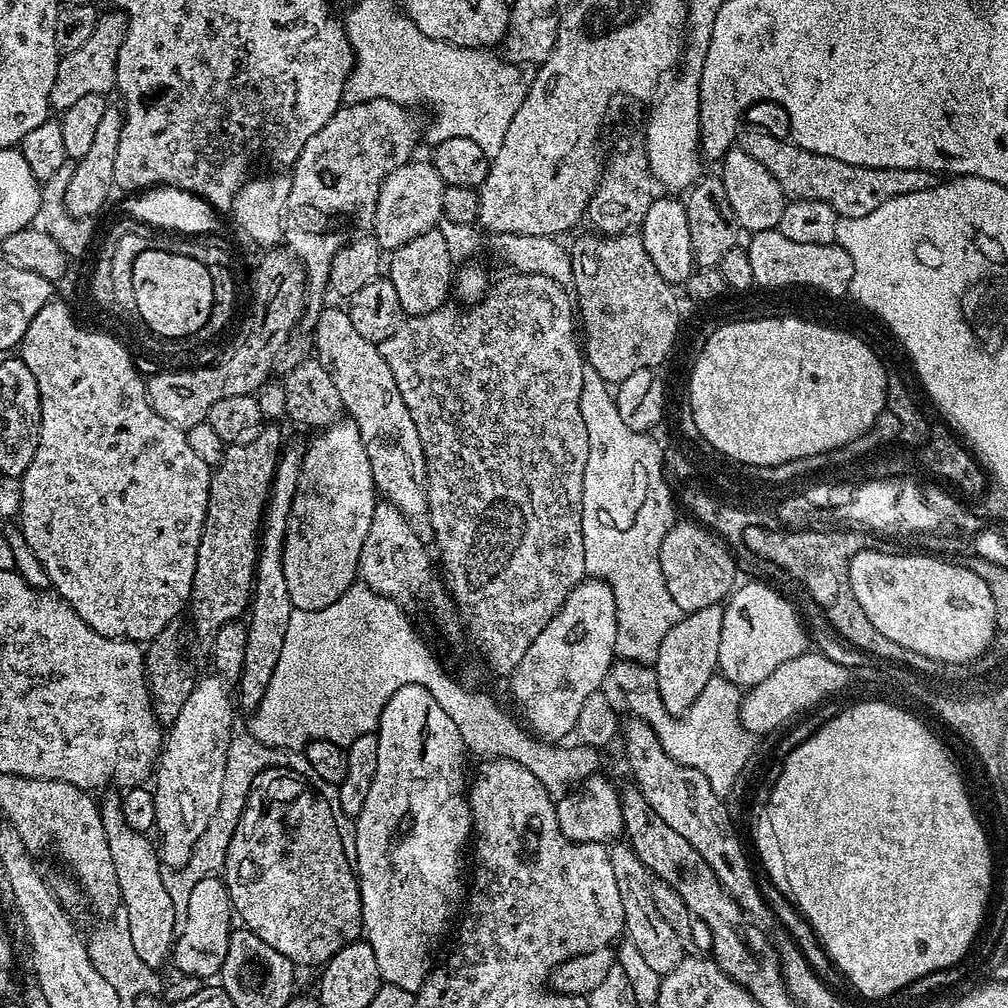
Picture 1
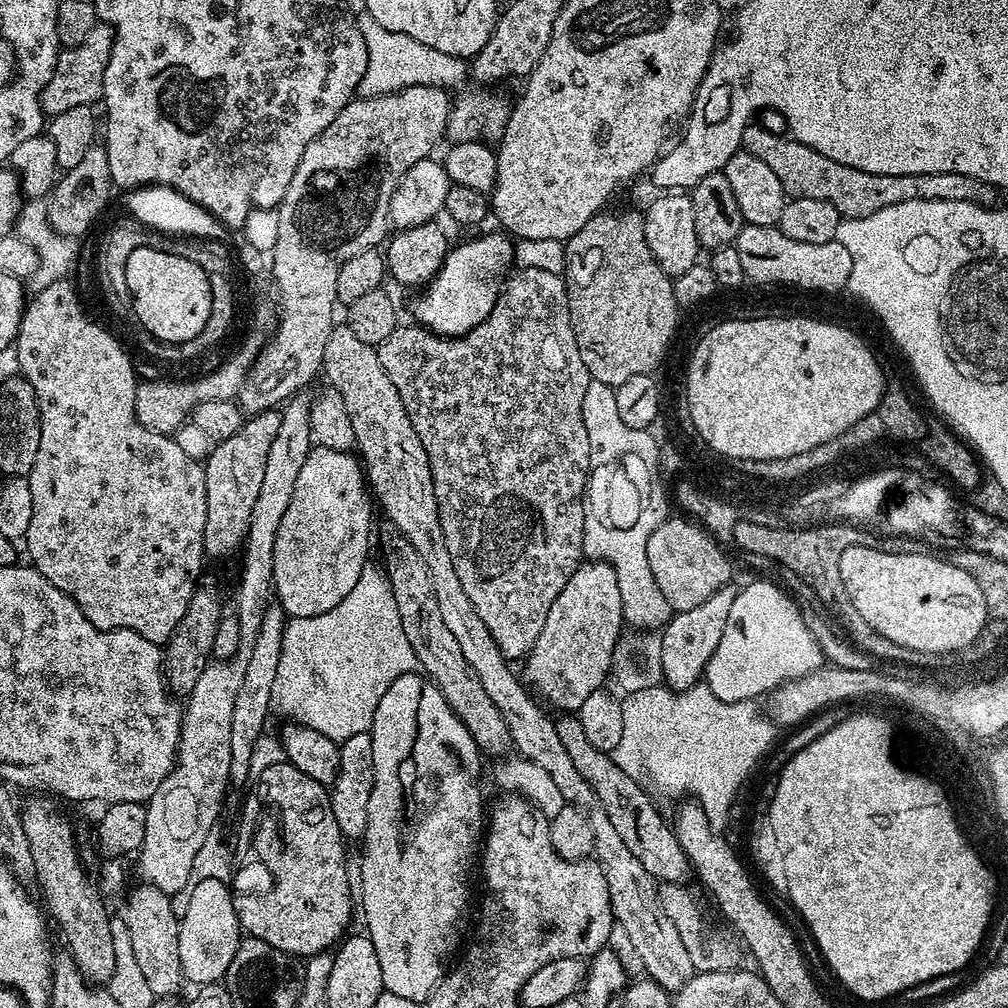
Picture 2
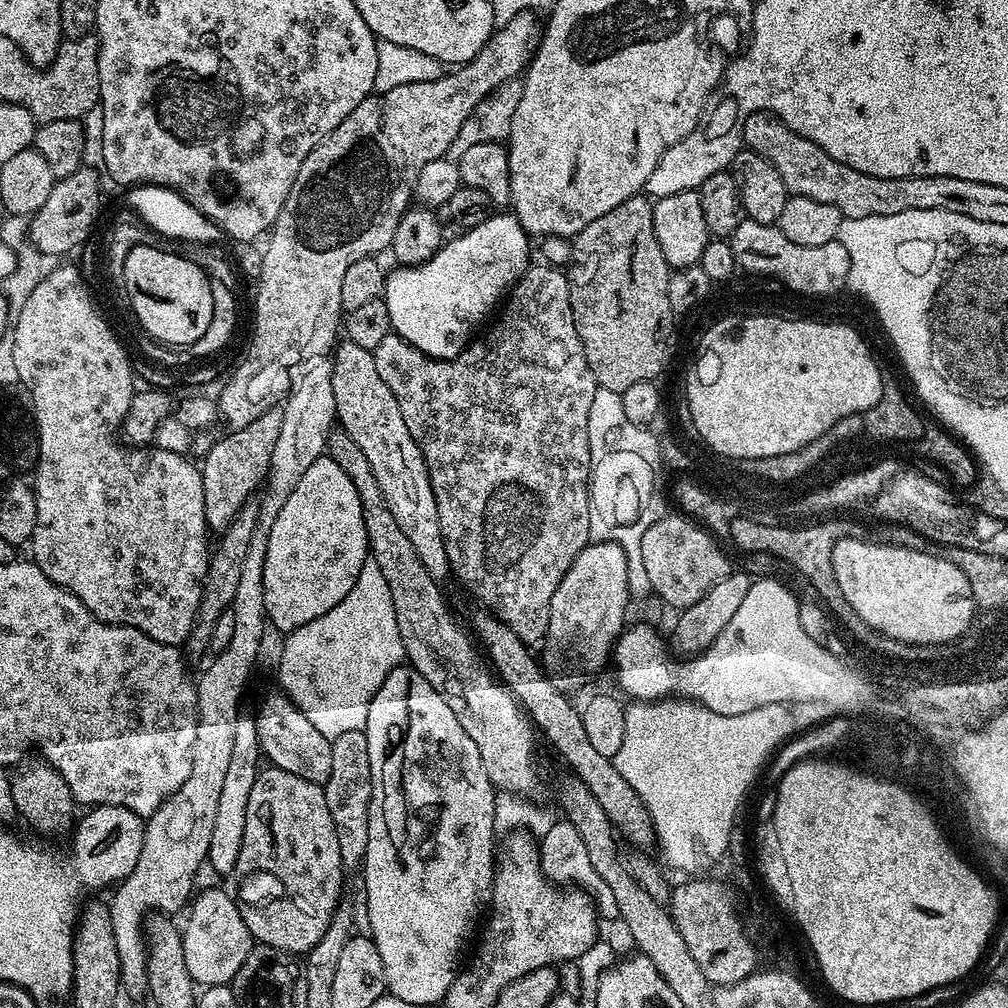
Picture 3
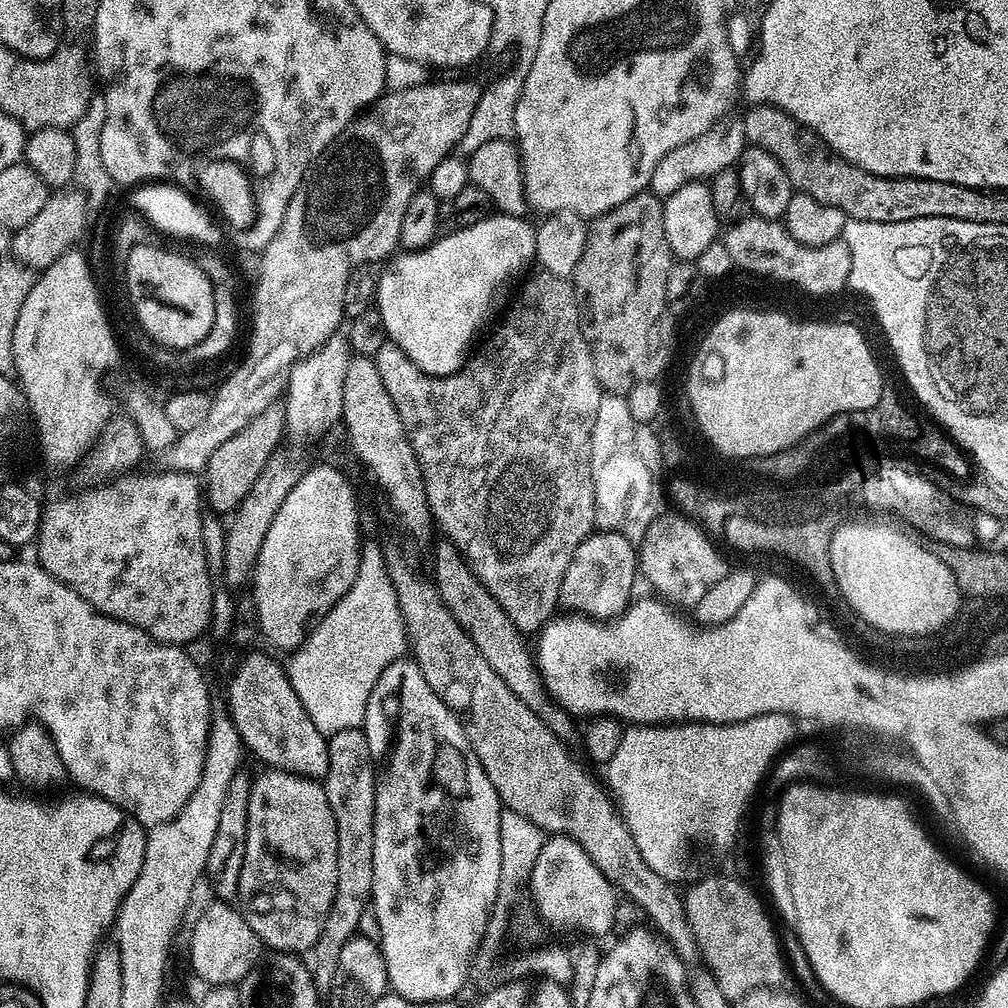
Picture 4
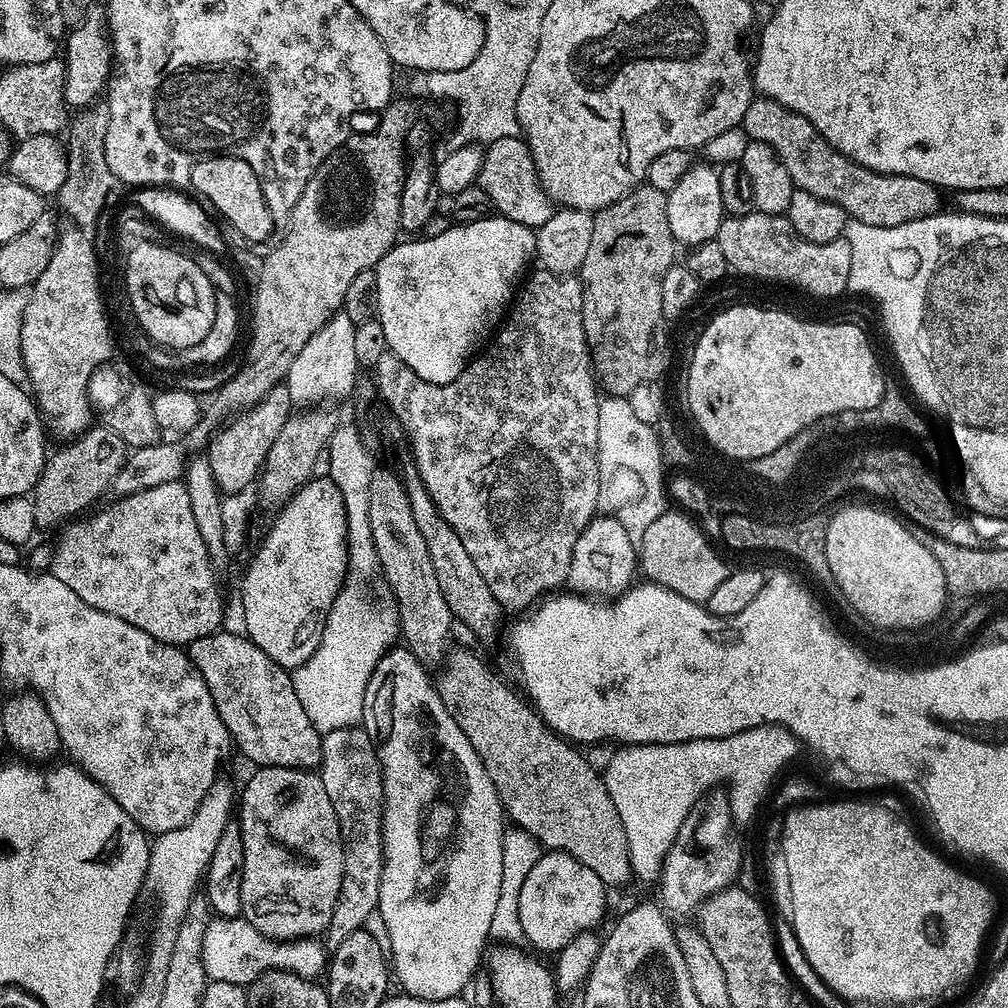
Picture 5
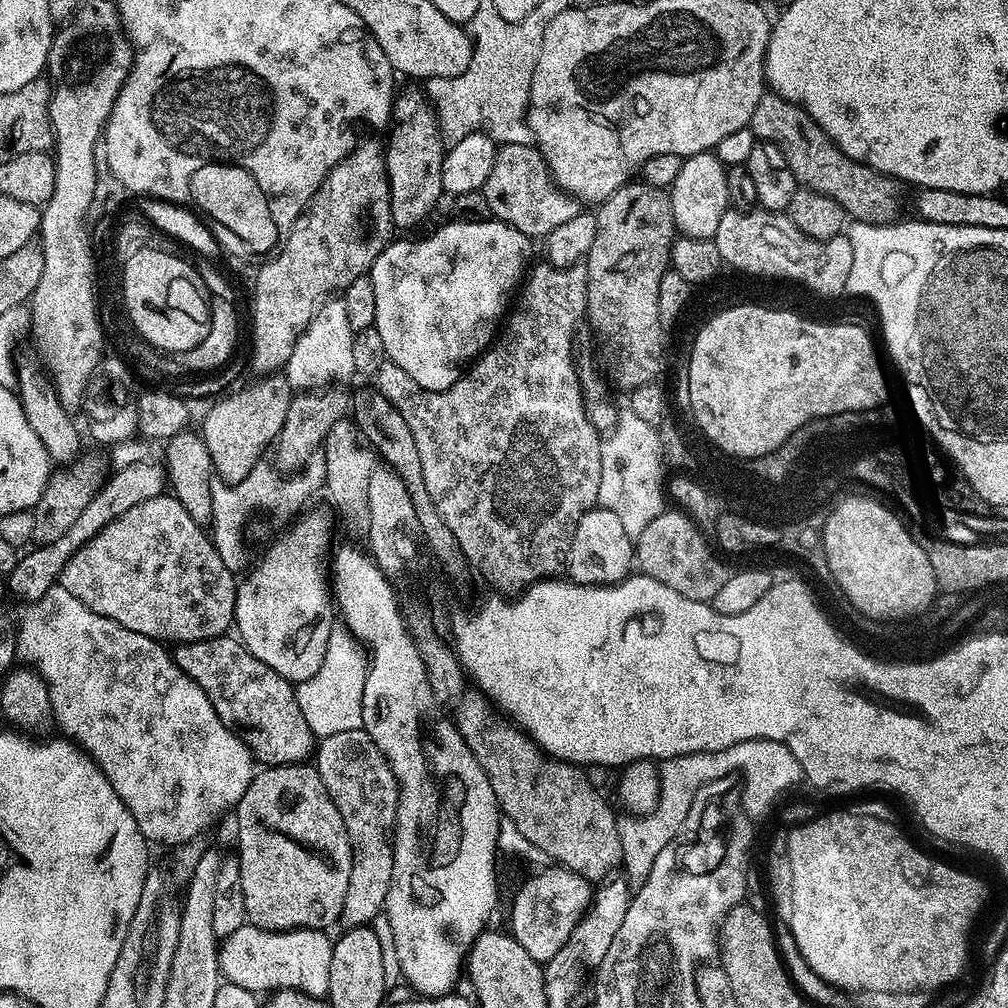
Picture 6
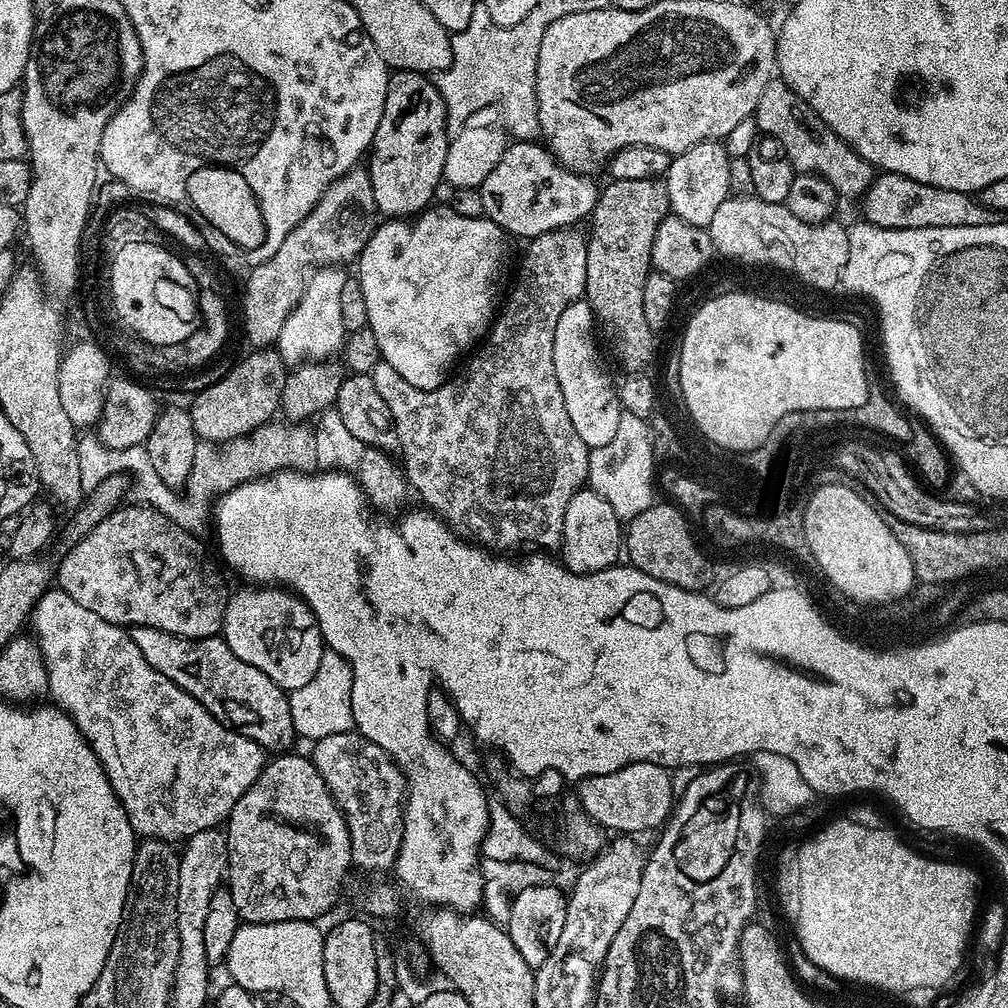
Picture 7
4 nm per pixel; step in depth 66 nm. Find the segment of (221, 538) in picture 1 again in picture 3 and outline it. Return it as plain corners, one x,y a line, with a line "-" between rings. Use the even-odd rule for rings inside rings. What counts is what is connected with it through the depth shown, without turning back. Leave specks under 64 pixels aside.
280,406
266,410
266,414
262,414
262,418
254,418
250,426
229,431
229,436
224,436
221,440
219,437
212,449
202,457
200,473
204,509
206,522
213,533
219,534
228,528
246,501
255,497
258,489
267,481
274,442
278,442
278,434
282,431
283,413
283,407

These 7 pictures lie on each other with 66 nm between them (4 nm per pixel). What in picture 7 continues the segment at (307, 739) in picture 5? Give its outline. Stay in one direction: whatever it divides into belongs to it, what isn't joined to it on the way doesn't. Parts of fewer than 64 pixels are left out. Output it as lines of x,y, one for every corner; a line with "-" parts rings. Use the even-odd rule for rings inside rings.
157,628
131,629
132,637
136,645
144,651
146,658
160,674
166,674
170,682
182,686
186,694
198,698
206,710
214,718
218,718
223,724
228,725
233,732
240,732
246,738
258,742
258,746
268,754
284,754
289,751
292,743
298,740
294,718
288,701
289,693
277,686
274,678
266,678
258,666
250,666
250,662
242,662
234,650
220,636
211,636
205,640
188,640
184,636
166,634

